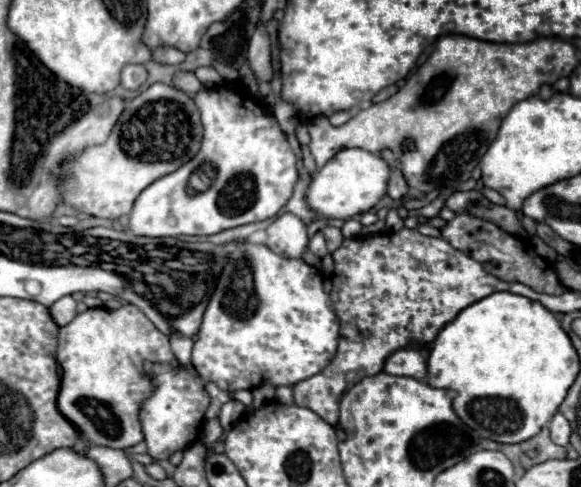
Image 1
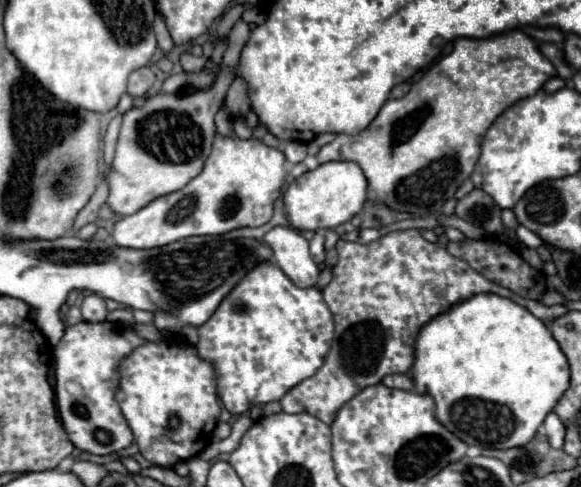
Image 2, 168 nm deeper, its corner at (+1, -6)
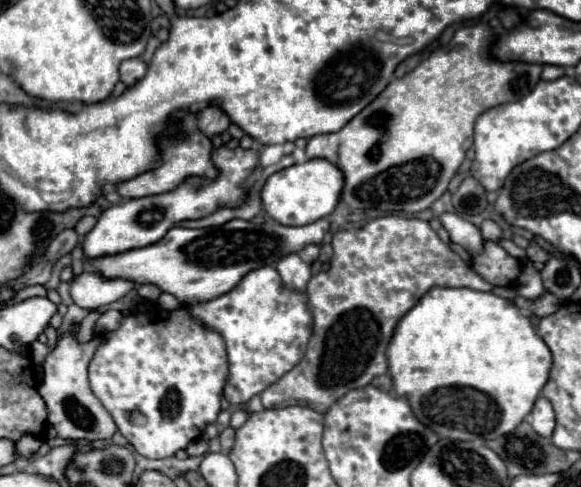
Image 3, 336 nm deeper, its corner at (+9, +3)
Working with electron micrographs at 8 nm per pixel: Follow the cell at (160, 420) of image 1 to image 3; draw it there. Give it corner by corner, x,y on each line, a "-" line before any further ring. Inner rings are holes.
153,305
151,309
147,311
127,311
119,323
119,327
115,331
109,331
107,333
107,339
95,349
95,355
89,363
89,385
91,385
91,391
95,393
95,397
103,403
103,407
111,413
119,433
135,447
135,451
143,457
149,457
149,459
165,459
165,457
173,457
179,449
185,449
193,439
201,437
203,429
209,425
209,423
215,423
219,411
221,411
221,393
223,393
223,387
225,387
225,381
227,381
227,375
229,375
229,369
227,369
227,351
225,351
225,341
223,337
193,321
191,313
187,307
179,307
179,309
173,309
173,311
167,311
159,305

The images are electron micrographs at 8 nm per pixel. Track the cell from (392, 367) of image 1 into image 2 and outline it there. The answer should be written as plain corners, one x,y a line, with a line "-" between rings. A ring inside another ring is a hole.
389,374
383,378
383,384
389,388
401,388
401,390
413,390
413,380
407,374

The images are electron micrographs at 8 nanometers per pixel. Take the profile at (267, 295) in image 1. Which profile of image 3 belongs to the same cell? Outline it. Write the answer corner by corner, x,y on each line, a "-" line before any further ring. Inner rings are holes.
273,267
251,271
233,291
193,305
191,315
205,327
221,333
227,343
229,379
223,395
233,405
247,403
303,359
309,323
313,323
305,307
305,293
287,289

